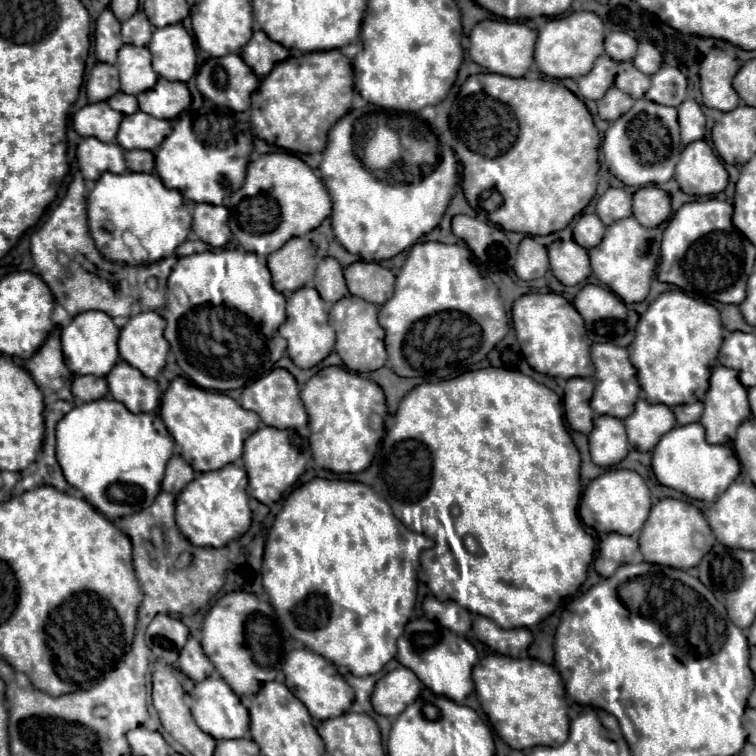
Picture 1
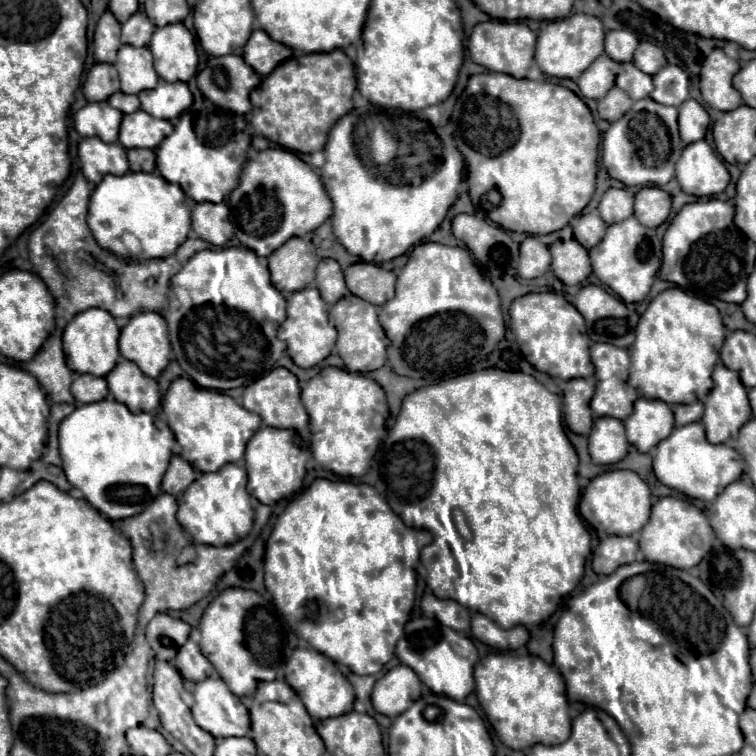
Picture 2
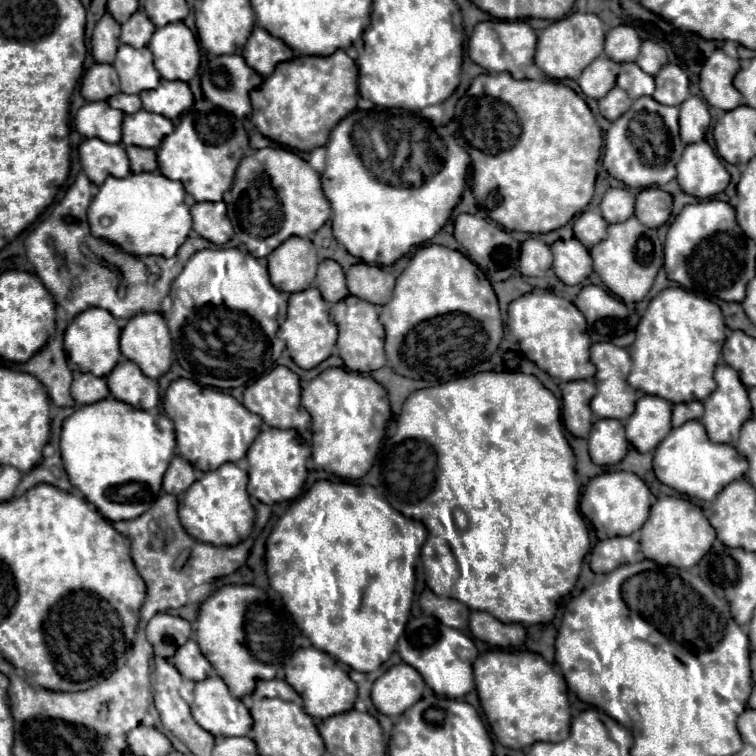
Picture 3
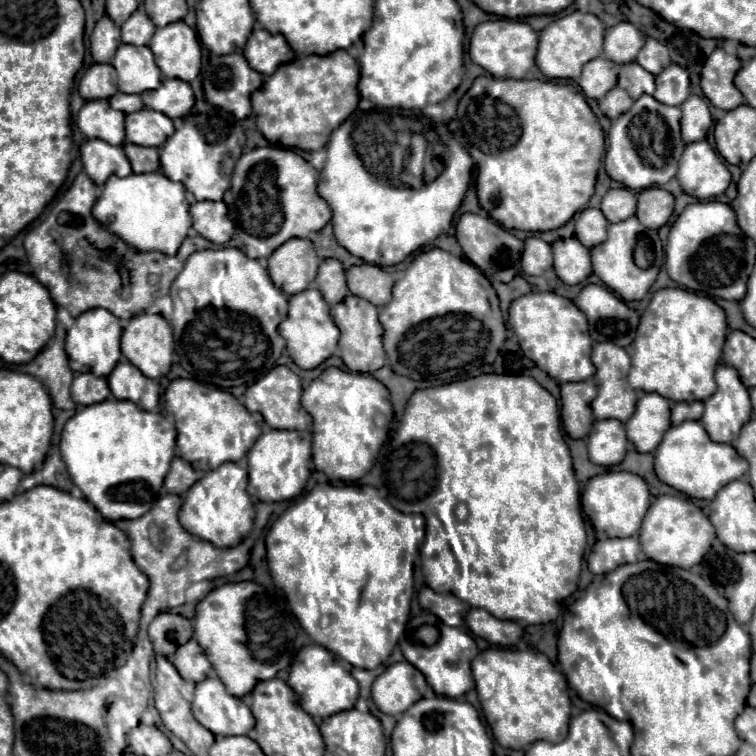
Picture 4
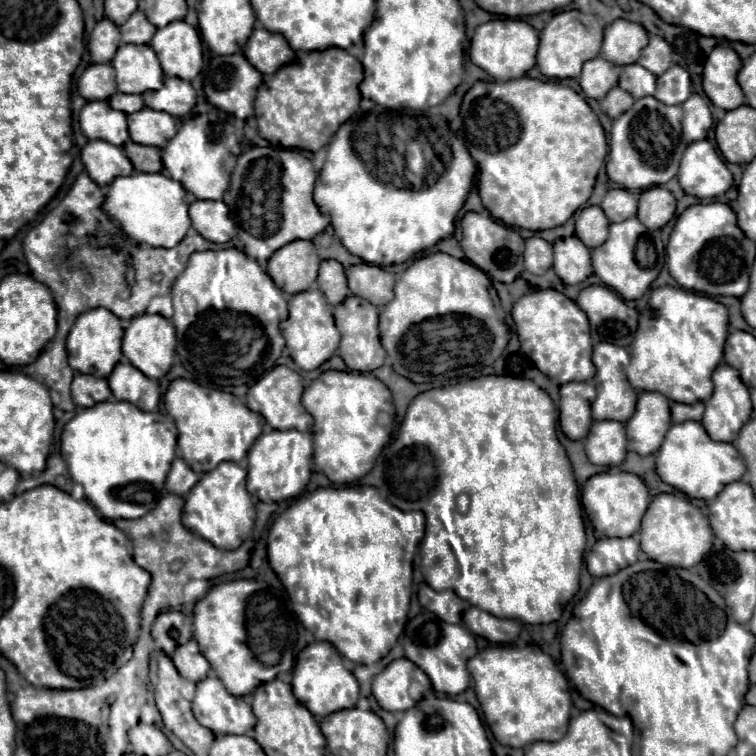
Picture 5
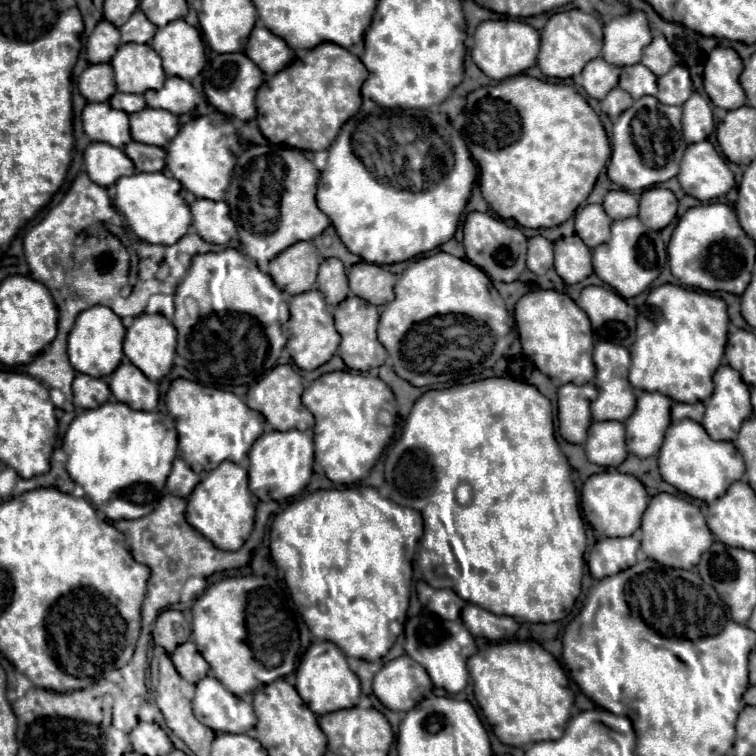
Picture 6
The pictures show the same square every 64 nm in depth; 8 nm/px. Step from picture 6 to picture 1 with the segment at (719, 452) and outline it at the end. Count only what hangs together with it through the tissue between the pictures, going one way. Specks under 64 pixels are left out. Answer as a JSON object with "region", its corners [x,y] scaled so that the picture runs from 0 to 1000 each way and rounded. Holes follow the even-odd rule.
{"region":[[[921,561],[892,563],[889,571],[878,574],[868,593],[862,595],[862,622],[876,643],[892,646],[913,659],[942,664],[952,651],[958,651],[979,627],[979,611],[968,593],[942,590],[931,579],[931,566]]]}

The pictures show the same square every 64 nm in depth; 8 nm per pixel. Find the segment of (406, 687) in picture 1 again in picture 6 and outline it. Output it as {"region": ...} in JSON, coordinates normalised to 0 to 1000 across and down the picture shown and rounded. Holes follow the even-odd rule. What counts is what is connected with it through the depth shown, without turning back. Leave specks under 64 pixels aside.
{"region":[[[529,868],[505,881],[492,913],[513,939],[537,942],[571,913],[571,899],[542,868]]]}

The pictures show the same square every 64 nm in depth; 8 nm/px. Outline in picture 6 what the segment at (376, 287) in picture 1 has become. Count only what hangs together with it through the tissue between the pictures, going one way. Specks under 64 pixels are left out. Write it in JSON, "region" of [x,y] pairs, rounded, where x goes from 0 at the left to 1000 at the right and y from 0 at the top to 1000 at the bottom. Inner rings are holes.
{"region":[[[474,347],[466,354],[460,354],[460,373],[463,384],[479,394],[487,397],[495,405],[505,405],[516,397],[521,397],[521,376],[524,362],[487,347]]]}

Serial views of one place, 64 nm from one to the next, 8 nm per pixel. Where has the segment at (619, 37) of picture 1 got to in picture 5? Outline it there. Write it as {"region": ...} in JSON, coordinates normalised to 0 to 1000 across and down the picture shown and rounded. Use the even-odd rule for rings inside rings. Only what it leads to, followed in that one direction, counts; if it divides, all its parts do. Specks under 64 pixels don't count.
{"region":[[[812,26],[799,40],[796,77],[812,85],[839,85],[847,66],[857,58],[857,45],[847,32],[831,26]]]}

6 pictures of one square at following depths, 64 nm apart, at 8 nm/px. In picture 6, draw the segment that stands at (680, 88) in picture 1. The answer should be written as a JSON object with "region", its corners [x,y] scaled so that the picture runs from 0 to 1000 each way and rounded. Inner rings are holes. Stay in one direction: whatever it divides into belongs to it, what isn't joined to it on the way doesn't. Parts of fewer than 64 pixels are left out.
{"region":[[[892,87],[884,98],[870,103],[868,130],[876,138],[902,140],[913,124],[915,124],[915,106],[913,106],[913,98],[905,87]]]}

